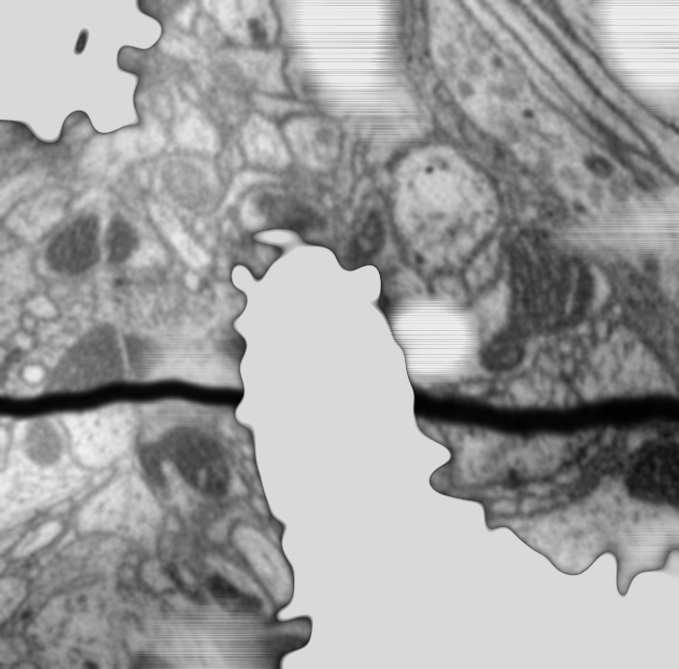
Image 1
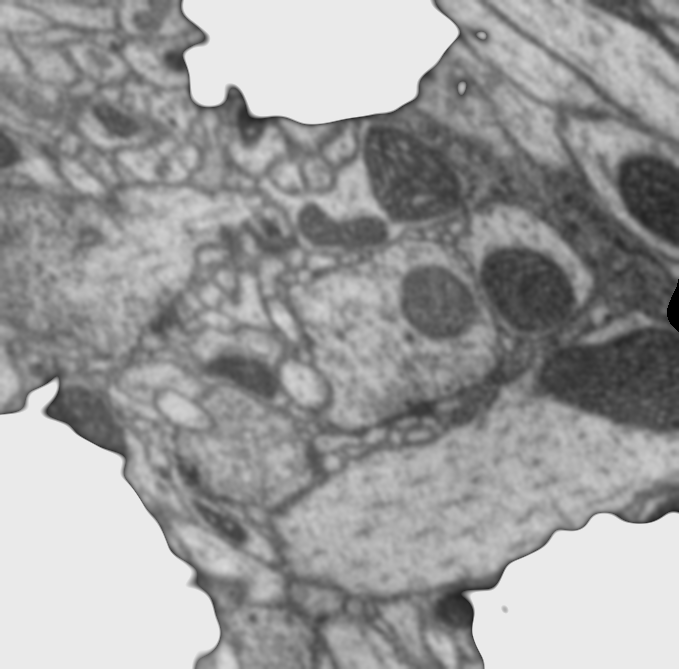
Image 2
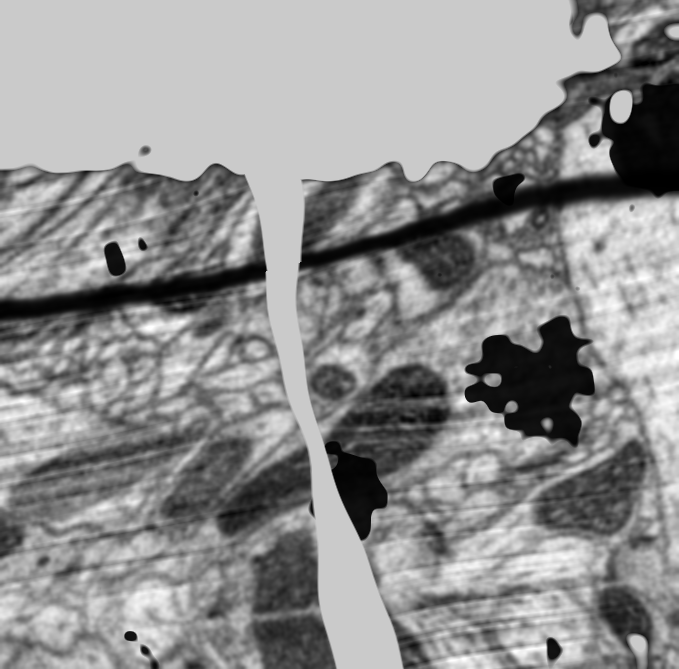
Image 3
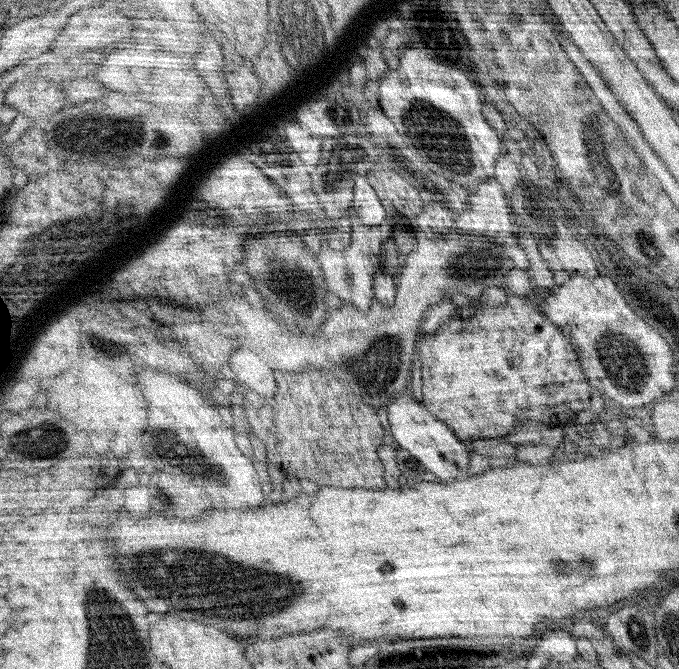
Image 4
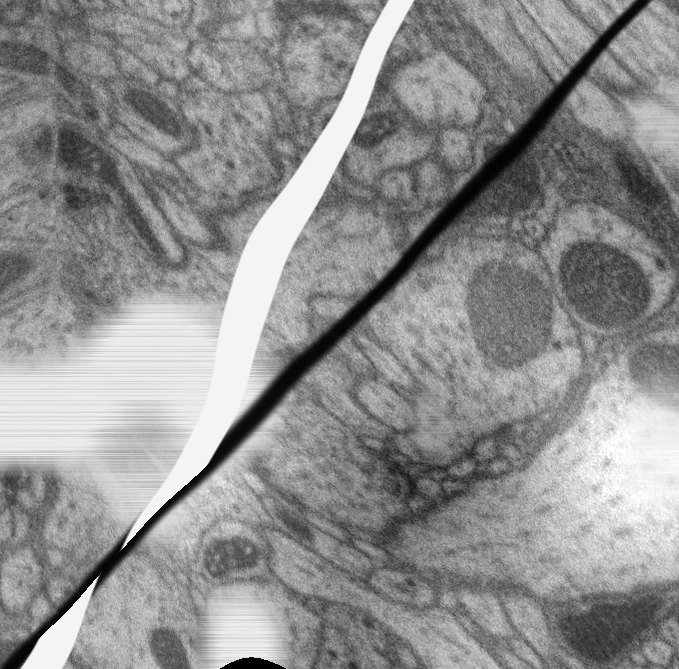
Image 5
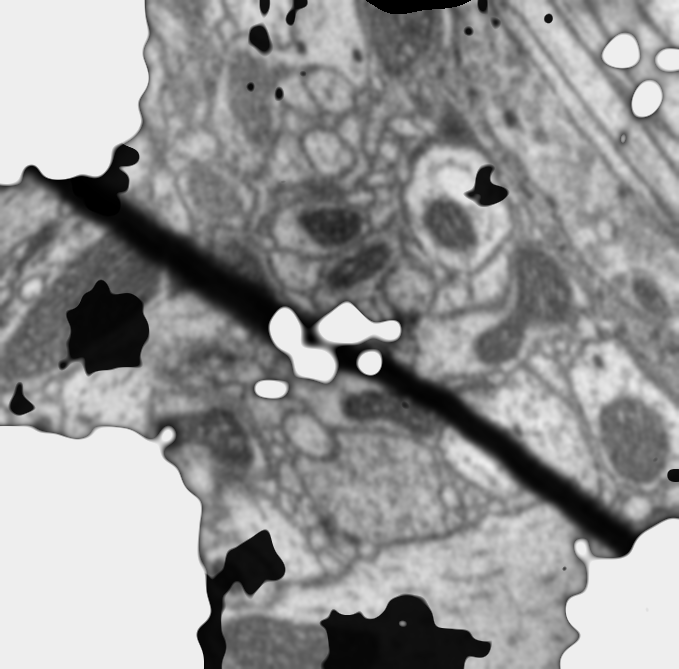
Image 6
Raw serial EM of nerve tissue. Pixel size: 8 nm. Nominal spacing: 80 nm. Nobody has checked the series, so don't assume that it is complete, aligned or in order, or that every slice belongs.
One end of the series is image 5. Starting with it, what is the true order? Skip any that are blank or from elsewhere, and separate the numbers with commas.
5, 2, 1, 6, 4, 3

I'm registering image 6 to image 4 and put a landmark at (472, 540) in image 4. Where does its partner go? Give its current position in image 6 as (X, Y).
(531, 586)

